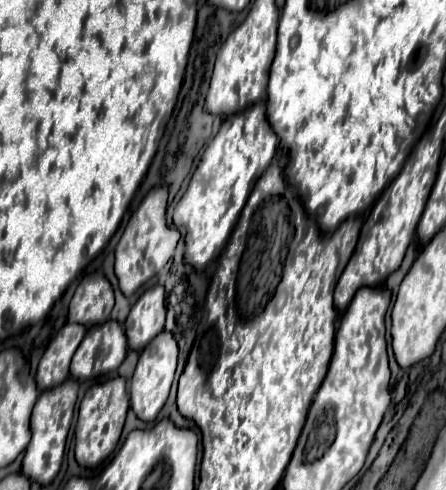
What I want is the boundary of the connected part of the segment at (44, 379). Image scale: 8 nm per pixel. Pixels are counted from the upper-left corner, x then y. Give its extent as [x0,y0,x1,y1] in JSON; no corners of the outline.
[37,322,87,390]

